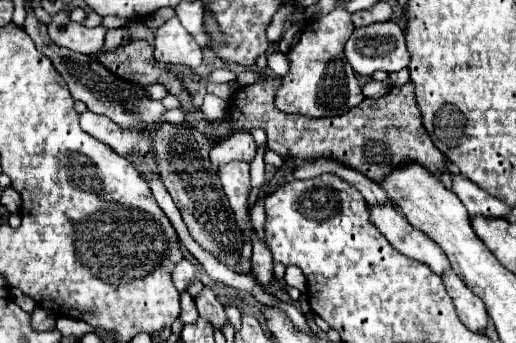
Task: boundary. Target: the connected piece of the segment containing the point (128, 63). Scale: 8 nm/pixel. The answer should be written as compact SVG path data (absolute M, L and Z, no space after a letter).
M132 40L132 42L126 42L126 44L122 44L122 46L114 48L114 50L100 52L100 54L98 54L98 60L100 60L104 66L108 66L108 70L112 70L112 72L116 72L116 74L124 76L126 80L136 80L138 84L144 84L144 86L154 84L154 82L162 82L162 84L168 88L168 92L170 92L170 94L174 94L174 96L178 96L178 98L182 100L182 110L186 110L186 112L190 114L190 116L188 116L188 122L196 124L196 126L200 128L200 132L208 132L208 130L206 130L206 120L204 120L204 114L202 114L196 106L192 106L192 100L190 100L188 92L184 90L182 82L180 82L180 80L178 80L172 72L154 68L154 62L152 62L152 48L148 46L148 42L146 42L146 40Z

